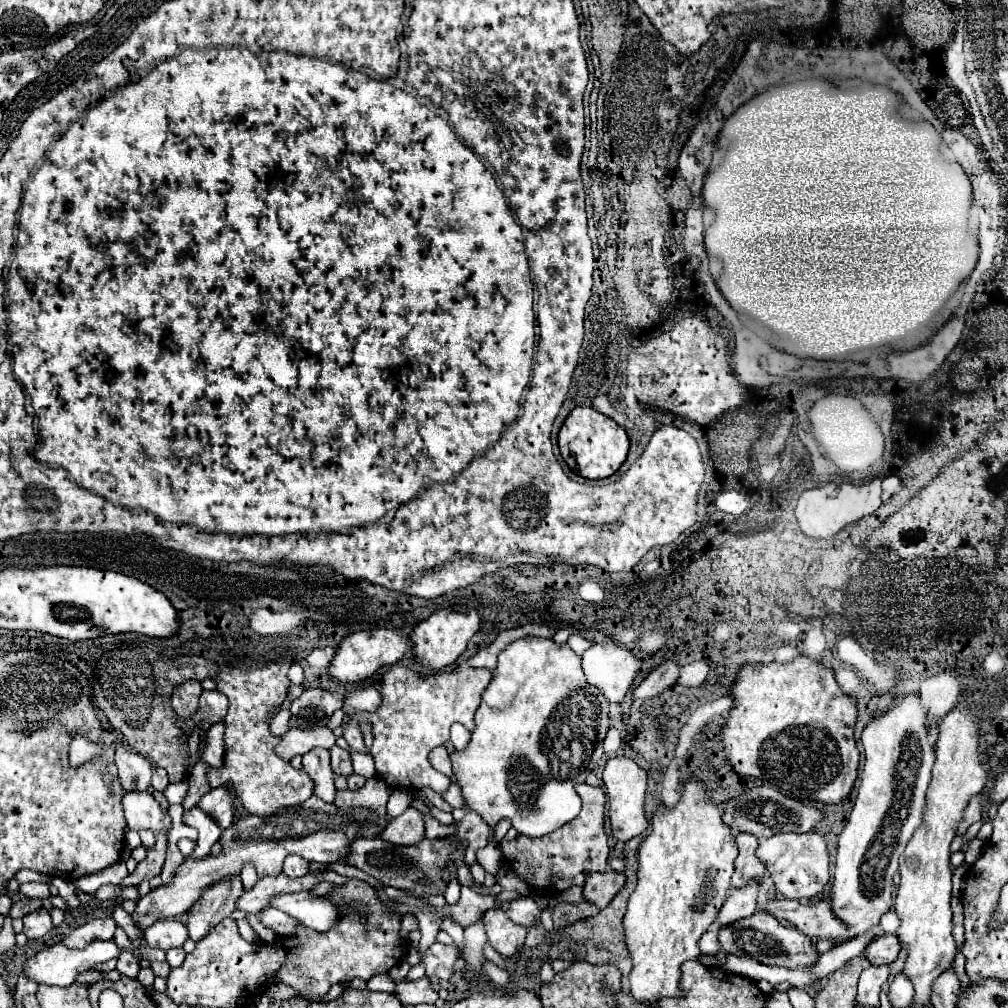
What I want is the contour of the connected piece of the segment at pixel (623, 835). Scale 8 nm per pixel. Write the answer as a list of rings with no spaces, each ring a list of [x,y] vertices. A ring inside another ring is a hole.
[[[614,757],[606,763],[602,771],[602,779],[606,785],[606,795],[608,795],[608,817],[612,825],[612,835],[620,841],[630,841],[632,837],[640,835],[648,827],[648,819],[642,809],[644,791],[646,791],[646,771],[640,769],[628,757]],[[616,759],[624,759],[624,761],[616,761]]]

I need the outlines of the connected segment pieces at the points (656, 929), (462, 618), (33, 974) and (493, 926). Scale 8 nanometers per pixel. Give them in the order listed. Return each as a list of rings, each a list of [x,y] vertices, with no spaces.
[[[690,775],[684,783],[678,805],[656,805],[652,815],[652,833],[642,841],[638,849],[638,883],[628,899],[628,909],[624,915],[626,945],[634,963],[630,971],[630,993],[638,1001],[656,1003],[662,997],[680,995],[680,965],[688,959],[698,959],[698,941],[710,929],[726,901],[726,895],[732,887],[730,877],[738,849],[734,845],[732,829],[728,829],[728,825],[722,821],[722,811],[724,805],[710,797],[710,789],[706,789],[704,781],[700,781],[696,775]]]
[[[454,605],[448,609],[440,609],[432,613],[426,621],[422,621],[414,631],[412,631],[412,643],[414,643],[414,655],[418,661],[428,665],[430,669],[442,669],[446,665],[452,665],[468,647],[470,639],[474,633],[480,629],[480,613],[474,607],[462,607]]]
[[[94,941],[90,943],[86,949],[66,949],[64,943],[54,943],[42,951],[38,951],[34,957],[30,957],[28,961],[24,961],[24,967],[22,967],[22,973],[30,979],[30,981],[36,981],[38,985],[44,983],[44,985],[60,985],[60,987],[68,987],[74,983],[76,975],[82,973],[82,971],[88,971],[92,969],[96,963],[106,963],[114,957],[120,955],[122,949],[116,947],[114,941]]]
[[[488,909],[482,921],[484,921],[490,945],[502,957],[512,957],[514,951],[522,947],[528,931],[522,925],[512,923],[512,919],[508,917],[508,913],[504,913],[504,909]]]

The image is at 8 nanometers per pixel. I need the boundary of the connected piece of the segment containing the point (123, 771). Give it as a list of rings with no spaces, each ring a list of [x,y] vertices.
[[[116,747],[114,761],[124,791],[148,789],[152,777],[152,763],[146,757],[130,751],[128,747]]]

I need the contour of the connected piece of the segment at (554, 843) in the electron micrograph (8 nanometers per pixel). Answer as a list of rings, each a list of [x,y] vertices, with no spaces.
[[[588,783],[576,785],[576,793],[582,799],[582,811],[568,825],[544,837],[524,837],[522,833],[516,833],[516,829],[510,829],[500,841],[500,849],[508,867],[532,889],[540,889],[544,893],[560,893],[572,885],[584,885],[588,873],[606,869],[608,839],[602,819],[606,795],[600,787],[592,787]]]

